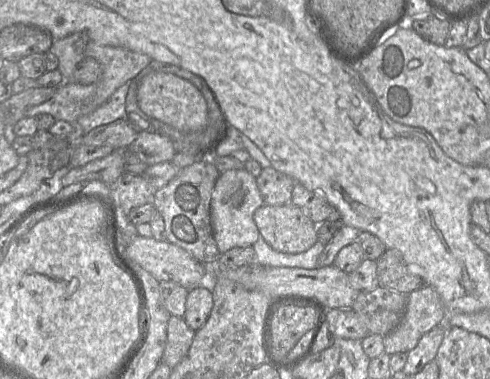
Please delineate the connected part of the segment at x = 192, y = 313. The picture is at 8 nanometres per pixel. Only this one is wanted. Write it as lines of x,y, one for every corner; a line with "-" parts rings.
207,283
189,290
183,319
194,331
201,329
213,308
213,294

